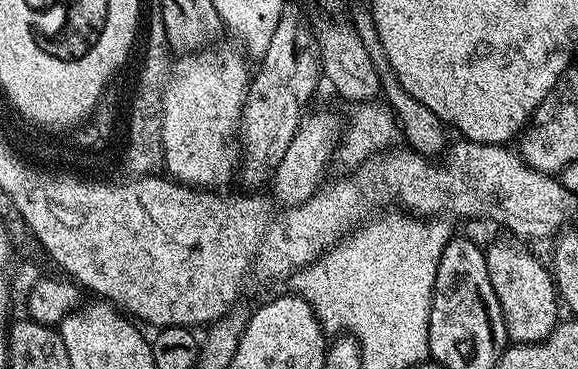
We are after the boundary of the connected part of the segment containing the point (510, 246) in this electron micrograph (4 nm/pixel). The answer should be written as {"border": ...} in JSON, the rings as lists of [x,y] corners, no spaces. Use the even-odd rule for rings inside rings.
{"border":[[[514,234],[504,235],[495,235],[484,248],[488,278],[492,282],[492,290],[496,290],[500,310],[506,319],[507,337],[519,344],[534,344],[537,340],[546,339],[559,323],[559,291],[551,269],[542,265],[541,258],[526,245],[529,243]]]}

